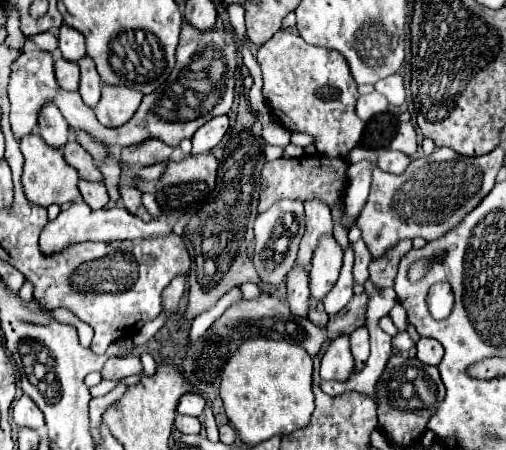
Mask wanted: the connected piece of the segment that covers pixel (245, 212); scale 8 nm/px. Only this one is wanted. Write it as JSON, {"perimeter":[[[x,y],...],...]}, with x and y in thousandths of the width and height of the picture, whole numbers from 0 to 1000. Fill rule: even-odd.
{"perimeter":[[[478,289],[466,302],[447,307],[439,329],[427,418],[411,458],[364,476],[344,498],[344,520],[352,520],[379,573],[372,604],[372,680],[360,698],[364,716],[383,711],[415,680],[423,680],[451,644],[474,636],[478,627],[518,631],[498,578],[486,560],[490,542],[502,533],[502,489],[510,480],[510,436],[514,436],[514,382],[522,369],[526,316],[506,302],[502,289]]]}

